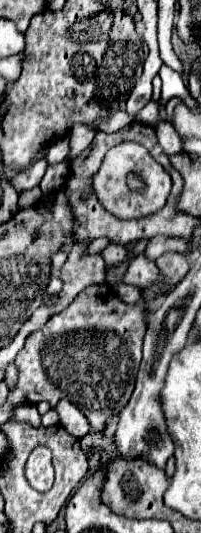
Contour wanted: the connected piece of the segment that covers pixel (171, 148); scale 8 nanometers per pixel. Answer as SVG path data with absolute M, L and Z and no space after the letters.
M160 122L155 131L159 144L168 156L183 152L182 139L170 122Z

